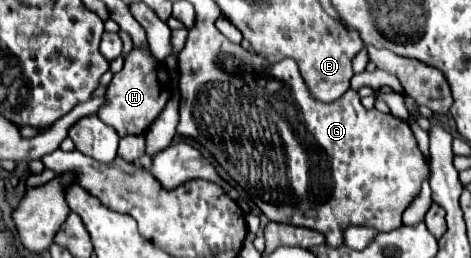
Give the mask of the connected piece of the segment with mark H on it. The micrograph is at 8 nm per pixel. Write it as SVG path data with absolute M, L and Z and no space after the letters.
M131 50L131 54L125 58L123 70L113 76L105 92L105 104L99 108L97 116L109 126L113 126L119 136L143 134L161 114L169 98L169 74L163 62L155 60L147 50Z

